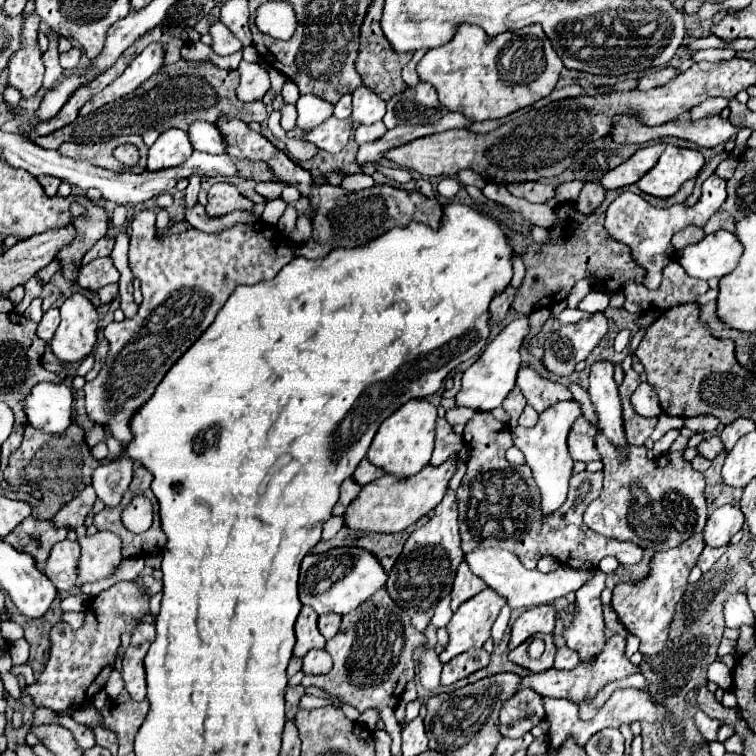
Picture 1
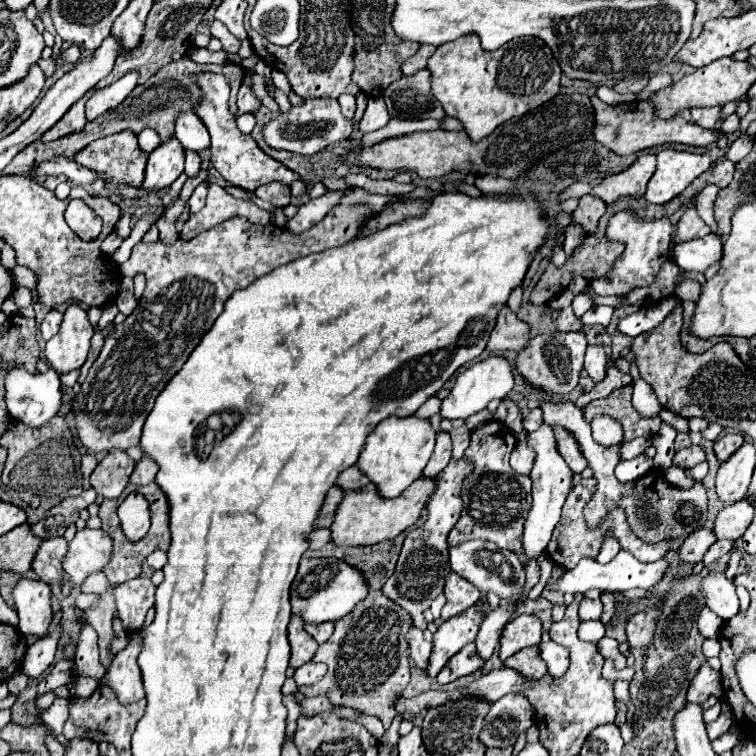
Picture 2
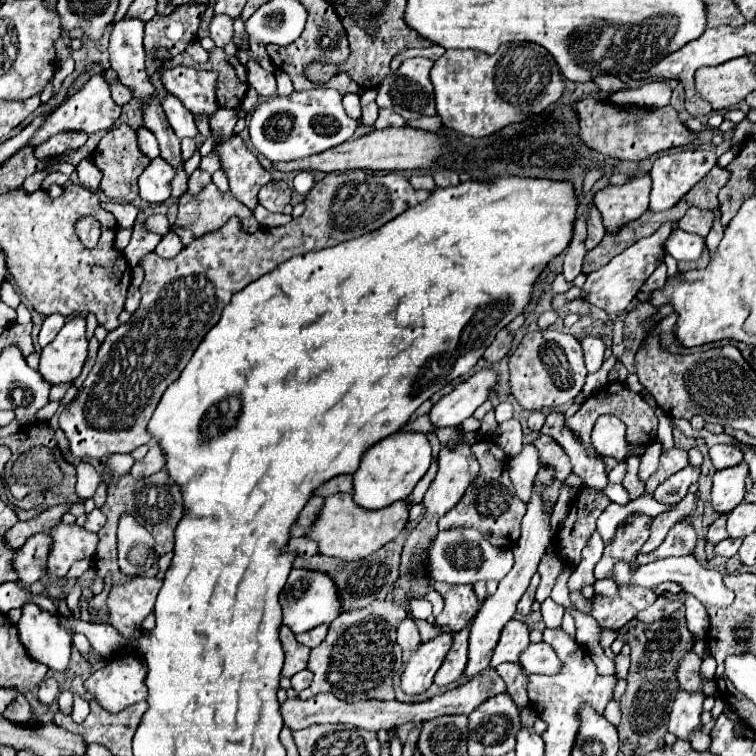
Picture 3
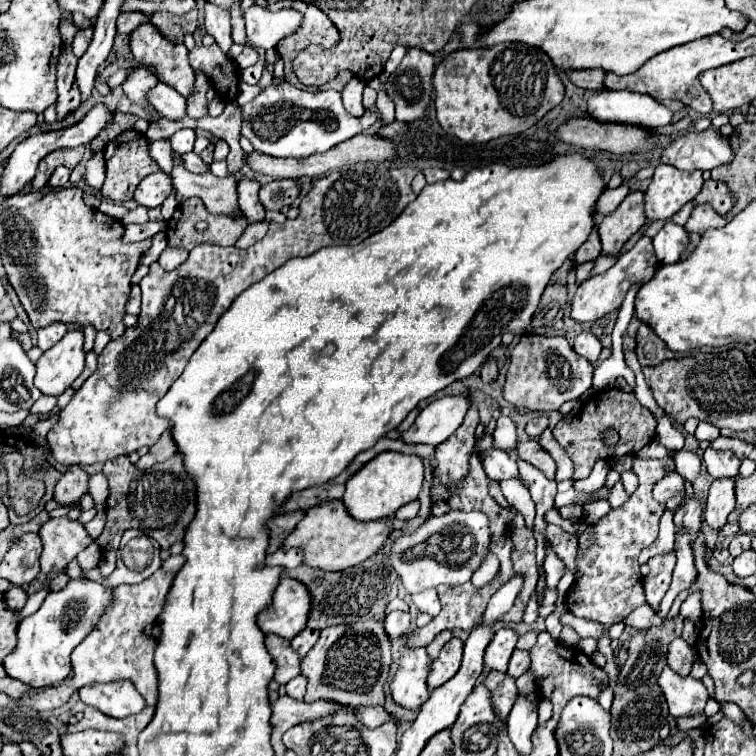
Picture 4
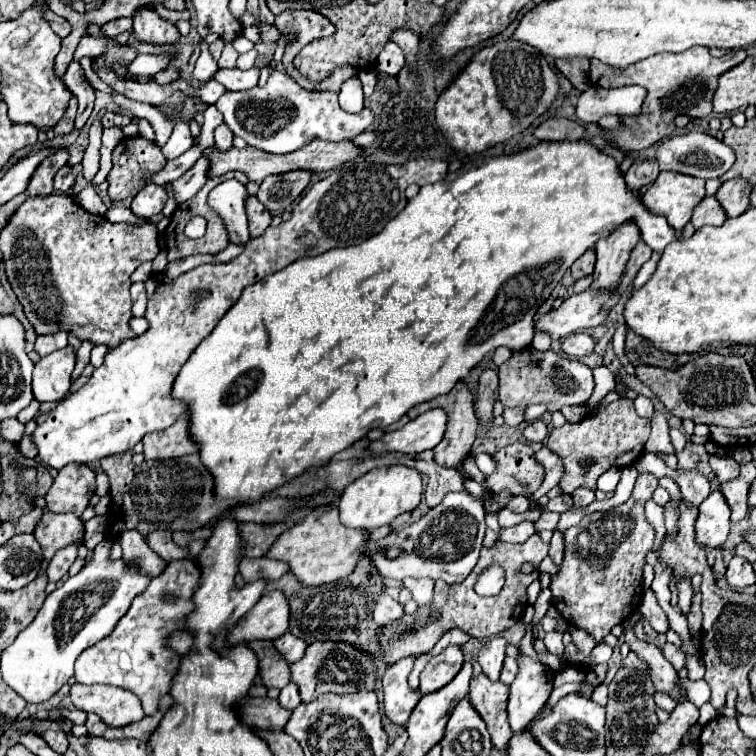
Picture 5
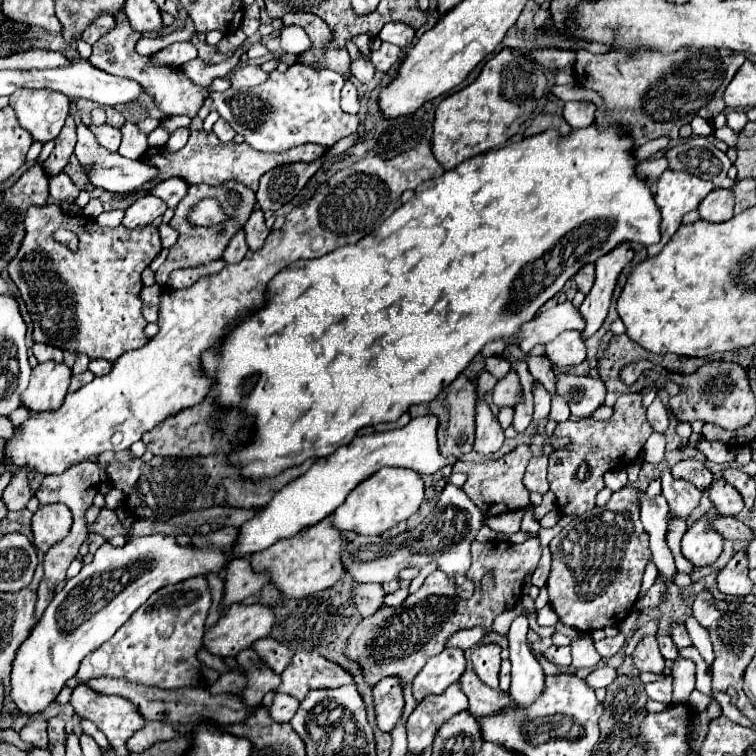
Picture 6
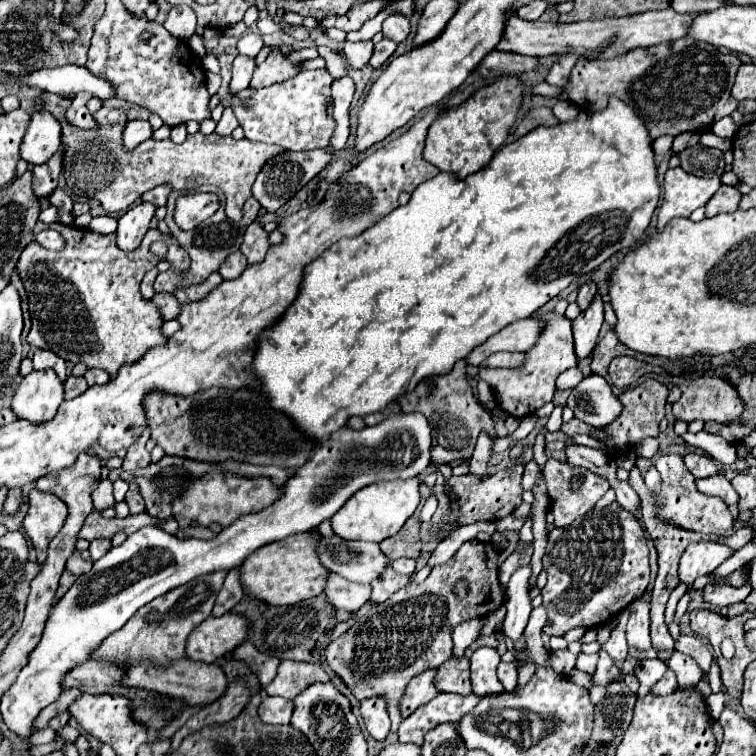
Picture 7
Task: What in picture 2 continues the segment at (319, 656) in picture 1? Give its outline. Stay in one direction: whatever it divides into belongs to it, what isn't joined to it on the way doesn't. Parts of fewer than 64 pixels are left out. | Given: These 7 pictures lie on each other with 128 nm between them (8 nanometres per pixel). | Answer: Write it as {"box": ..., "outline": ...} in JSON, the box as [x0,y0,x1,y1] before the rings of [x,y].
{"box":[294,662,326,686],"outline":[[[308,662],[308,664],[300,666],[300,668],[294,672],[294,680],[296,680],[298,686],[310,686],[310,684],[316,684],[318,680],[322,680],[324,674],[326,674],[324,664]]]}

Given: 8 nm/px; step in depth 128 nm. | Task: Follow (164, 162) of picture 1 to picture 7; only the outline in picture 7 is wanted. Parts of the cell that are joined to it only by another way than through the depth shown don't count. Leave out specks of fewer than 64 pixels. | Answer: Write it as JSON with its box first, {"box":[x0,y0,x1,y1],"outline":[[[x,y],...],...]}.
{"box":[116,202,156,252],"outline":[[[138,202],[118,220],[116,230],[116,246],[124,252],[132,252],[140,246],[144,234],[148,232],[148,224],[156,212],[156,206],[148,202]]]}

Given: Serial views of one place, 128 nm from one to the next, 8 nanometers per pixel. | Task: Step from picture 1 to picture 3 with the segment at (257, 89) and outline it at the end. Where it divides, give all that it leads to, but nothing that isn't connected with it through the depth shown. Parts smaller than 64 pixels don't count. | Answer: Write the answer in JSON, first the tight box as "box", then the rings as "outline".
{"box":[209,108,238,145],"outline":[[[219,108],[209,121],[214,138],[214,145],[222,139],[227,140],[233,134],[233,129],[238,121],[237,109]]]}

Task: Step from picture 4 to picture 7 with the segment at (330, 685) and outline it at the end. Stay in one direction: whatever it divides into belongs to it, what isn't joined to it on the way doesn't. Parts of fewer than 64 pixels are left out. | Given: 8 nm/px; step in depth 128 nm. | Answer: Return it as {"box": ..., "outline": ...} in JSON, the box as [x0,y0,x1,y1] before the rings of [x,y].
{"box":[264,660,330,698],"outline":[[[284,660],[278,666],[276,678],[264,688],[268,696],[282,696],[282,698],[296,698],[304,688],[308,688],[314,682],[326,682],[330,680],[322,666],[316,664],[300,664]]]}

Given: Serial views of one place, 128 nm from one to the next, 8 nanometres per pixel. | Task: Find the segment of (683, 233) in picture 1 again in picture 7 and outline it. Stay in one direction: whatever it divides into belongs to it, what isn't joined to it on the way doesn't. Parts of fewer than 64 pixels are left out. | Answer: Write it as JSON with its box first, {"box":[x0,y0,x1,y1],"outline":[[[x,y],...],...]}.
{"box":[706,186,742,216],"outline":[[[720,186],[720,190],[710,198],[710,202],[706,204],[706,216],[718,216],[722,212],[734,212],[738,208],[742,194],[734,188],[734,186]]]}

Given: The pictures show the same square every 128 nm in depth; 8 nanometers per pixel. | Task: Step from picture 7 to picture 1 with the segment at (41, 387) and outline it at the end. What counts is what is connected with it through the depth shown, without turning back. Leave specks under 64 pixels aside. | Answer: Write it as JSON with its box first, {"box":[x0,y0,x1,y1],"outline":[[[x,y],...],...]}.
{"box":[50,294,98,364],"outline":[[[72,294],[60,308],[62,322],[50,342],[54,356],[64,364],[74,364],[92,354],[96,346],[98,312],[82,294]]]}

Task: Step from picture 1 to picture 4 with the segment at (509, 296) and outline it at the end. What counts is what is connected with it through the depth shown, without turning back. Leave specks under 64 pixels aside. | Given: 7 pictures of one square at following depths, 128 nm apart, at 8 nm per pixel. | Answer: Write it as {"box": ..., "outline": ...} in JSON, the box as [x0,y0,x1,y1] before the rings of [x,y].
{"box":[480,358,498,384],"outline":[[[488,358],[488,362],[484,362],[484,366],[480,370],[480,378],[486,384],[490,384],[490,382],[494,382],[498,378],[498,368],[496,368],[496,360],[494,358]]]}

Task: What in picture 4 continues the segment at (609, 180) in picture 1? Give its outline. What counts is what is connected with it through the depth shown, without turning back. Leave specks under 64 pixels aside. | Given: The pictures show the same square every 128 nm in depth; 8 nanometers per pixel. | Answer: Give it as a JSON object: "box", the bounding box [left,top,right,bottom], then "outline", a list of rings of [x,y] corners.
{"box":[598,192,644,256],"outline":[[[630,192],[626,200],[608,216],[604,216],[598,226],[602,256],[618,256],[630,236],[634,236],[640,226],[644,226],[644,194]]]}

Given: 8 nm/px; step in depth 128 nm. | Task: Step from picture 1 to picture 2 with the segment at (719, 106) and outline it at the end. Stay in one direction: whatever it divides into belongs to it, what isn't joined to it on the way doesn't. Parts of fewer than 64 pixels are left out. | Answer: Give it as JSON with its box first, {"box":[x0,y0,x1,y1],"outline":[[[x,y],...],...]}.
{"box":[692,106,720,128],"outline":[[[718,106],[711,108],[695,107],[692,108],[692,122],[696,122],[702,128],[712,128],[718,120],[718,114],[720,114]]]}

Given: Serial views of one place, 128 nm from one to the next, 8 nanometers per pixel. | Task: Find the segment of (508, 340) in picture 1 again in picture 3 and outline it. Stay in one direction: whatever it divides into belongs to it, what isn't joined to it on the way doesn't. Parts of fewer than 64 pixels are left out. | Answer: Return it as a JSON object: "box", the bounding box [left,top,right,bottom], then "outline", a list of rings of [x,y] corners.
{"box":[430,370,498,428],"outline":[[[480,370],[466,382],[458,384],[450,394],[442,396],[430,410],[430,422],[436,428],[456,428],[474,410],[486,402],[488,392],[494,388],[498,374],[494,370]]]}

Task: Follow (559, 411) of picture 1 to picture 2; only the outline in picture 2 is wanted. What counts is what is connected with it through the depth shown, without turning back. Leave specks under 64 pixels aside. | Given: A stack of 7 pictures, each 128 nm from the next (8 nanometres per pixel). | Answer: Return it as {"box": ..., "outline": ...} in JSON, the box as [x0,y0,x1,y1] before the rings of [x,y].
{"box":[520,424,572,568],"outline":[[[542,424],[536,432],[528,434],[528,446],[532,450],[536,450],[536,464],[530,474],[530,478],[532,478],[532,508],[524,522],[524,536],[522,536],[524,560],[520,560],[522,568],[526,568],[526,564],[530,560],[538,560],[546,552],[552,530],[560,520],[560,510],[562,510],[564,500],[570,492],[570,478],[572,478],[568,464],[564,464],[564,458],[560,456],[560,452],[556,452],[556,440],[554,440],[552,428]]]}

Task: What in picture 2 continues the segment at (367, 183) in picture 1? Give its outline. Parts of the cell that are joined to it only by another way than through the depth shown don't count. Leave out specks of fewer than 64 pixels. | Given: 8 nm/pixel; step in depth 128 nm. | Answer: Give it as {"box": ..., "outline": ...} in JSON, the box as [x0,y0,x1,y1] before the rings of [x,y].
{"box":[288,192,340,234],"outline":[[[328,192],[316,200],[310,200],[306,202],[304,206],[298,208],[296,216],[292,220],[288,220],[288,230],[298,234],[298,232],[304,232],[308,228],[312,228],[314,224],[318,224],[322,220],[322,216],[326,214],[326,210],[330,210],[330,206],[338,204],[340,202],[340,192]]]}

